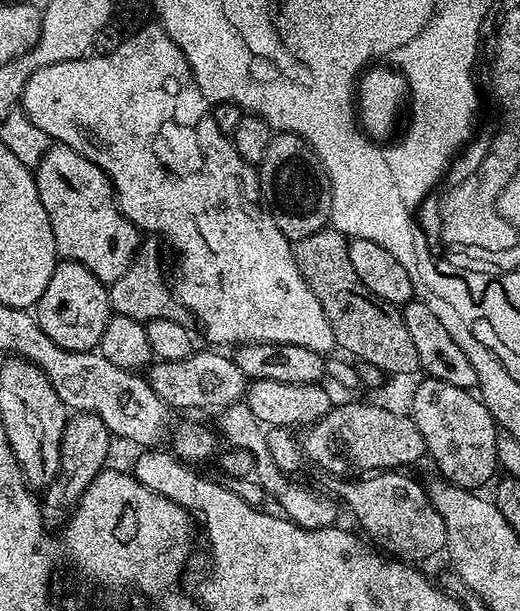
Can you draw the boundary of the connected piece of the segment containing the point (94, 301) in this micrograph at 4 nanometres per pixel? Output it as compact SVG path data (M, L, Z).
M65 259L57 263L46 290L42 290L42 298L34 305L35 318L50 337L50 342L58 342L58 346L71 352L93 351L99 345L102 330L106 330L106 322L113 314L114 309L108 301L108 285L94 278L86 266Z

